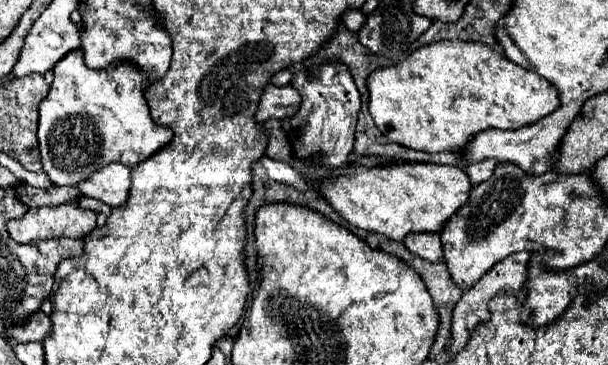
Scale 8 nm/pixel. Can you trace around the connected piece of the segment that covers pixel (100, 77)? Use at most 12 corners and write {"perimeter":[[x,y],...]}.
{"perimeter":[[120,60],[54,66],[38,142],[56,186],[172,140]]}

